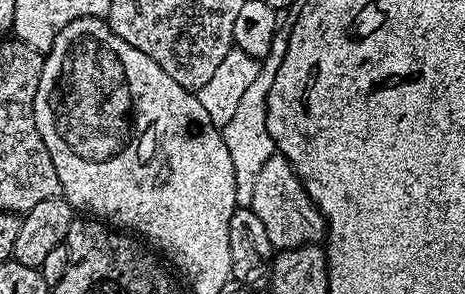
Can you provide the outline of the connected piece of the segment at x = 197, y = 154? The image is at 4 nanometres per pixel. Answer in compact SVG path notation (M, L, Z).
M81 17L58 32L42 62L40 87L34 100L34 118L44 145L48 147L48 155L52 155L52 167L56 167L56 175L62 184L61 196L65 197L75 211L87 209L90 212L87 214L145 239L179 274L232 274L232 251L228 251L228 223L239 206L236 203L236 175L232 171L232 155L228 155L221 128L213 125L208 112L201 106L197 92L180 87L180 83L176 83L176 79L172 79L172 75L168 75L168 71L164 71L160 63L148 59L144 51L136 51L132 43L124 43L124 39L120 39L120 35L110 30L109 24L103 18Z

